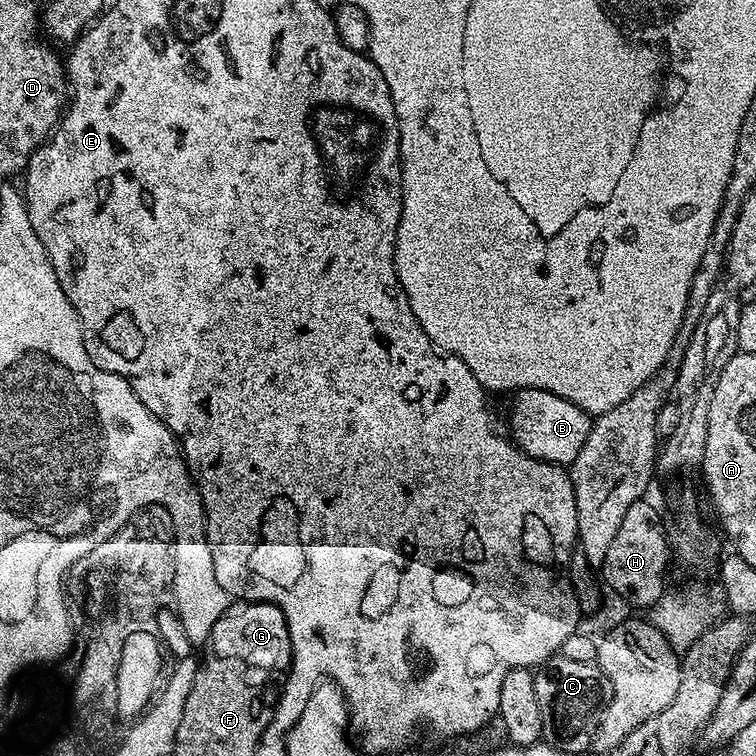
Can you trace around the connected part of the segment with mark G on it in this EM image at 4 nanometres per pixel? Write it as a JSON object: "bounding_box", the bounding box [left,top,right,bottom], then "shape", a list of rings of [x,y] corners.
{"bounding_box":[207,600,292,672],"shape":[[[261,600],[255,602],[232,602],[228,609],[214,622],[207,643],[212,644],[211,655],[234,660],[249,669],[261,668],[264,672],[287,669],[292,662],[292,643],[288,623],[282,610]]]}

